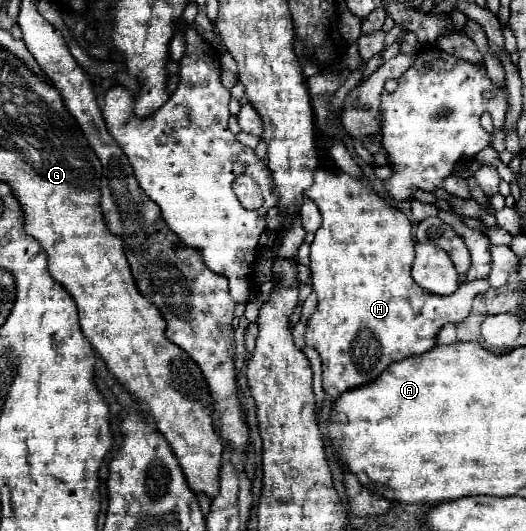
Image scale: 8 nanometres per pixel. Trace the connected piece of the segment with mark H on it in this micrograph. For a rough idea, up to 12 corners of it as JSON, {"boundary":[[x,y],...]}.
{"boundary":[[320,169],[304,341],[334,403],[430,351],[486,279],[410,277],[412,225]]}

